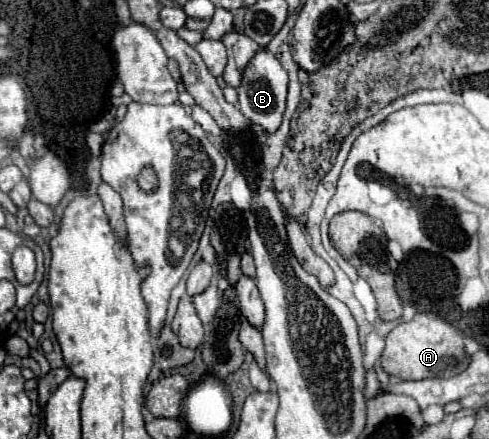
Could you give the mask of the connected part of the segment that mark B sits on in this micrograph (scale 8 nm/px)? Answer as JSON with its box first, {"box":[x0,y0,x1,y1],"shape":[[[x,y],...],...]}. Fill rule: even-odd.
{"box":[238,48,288,132],"shape":[[[260,48],[254,58],[246,64],[244,74],[242,74],[242,84],[238,86],[238,102],[240,102],[240,110],[242,114],[256,126],[260,126],[264,132],[276,132],[280,122],[282,122],[282,114],[284,114],[284,106],[288,93],[288,74],[282,68],[282,64],[278,62],[278,58],[266,50]]]}

